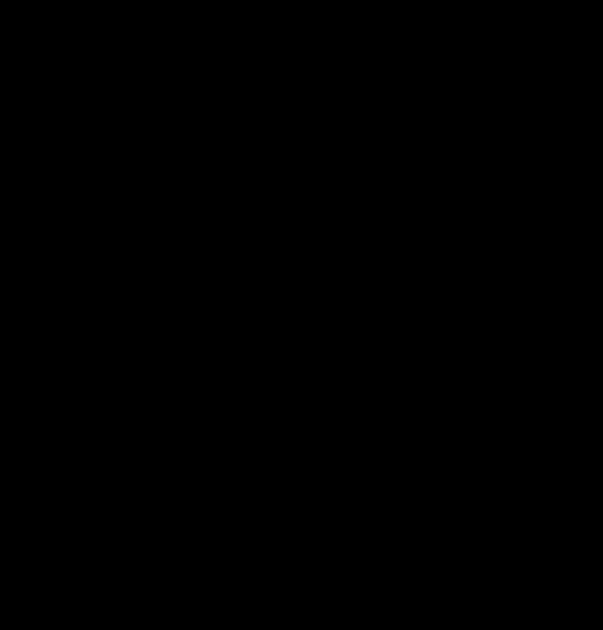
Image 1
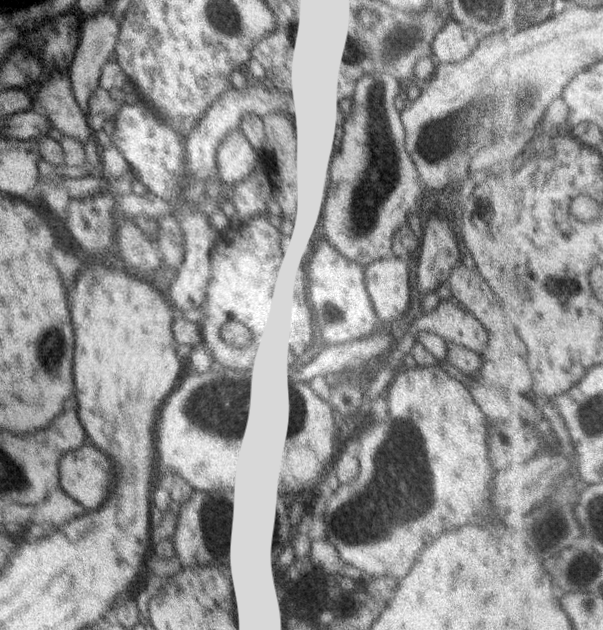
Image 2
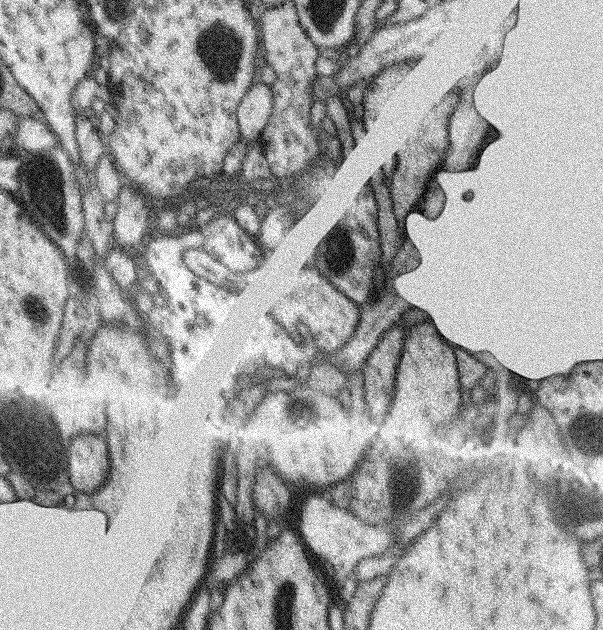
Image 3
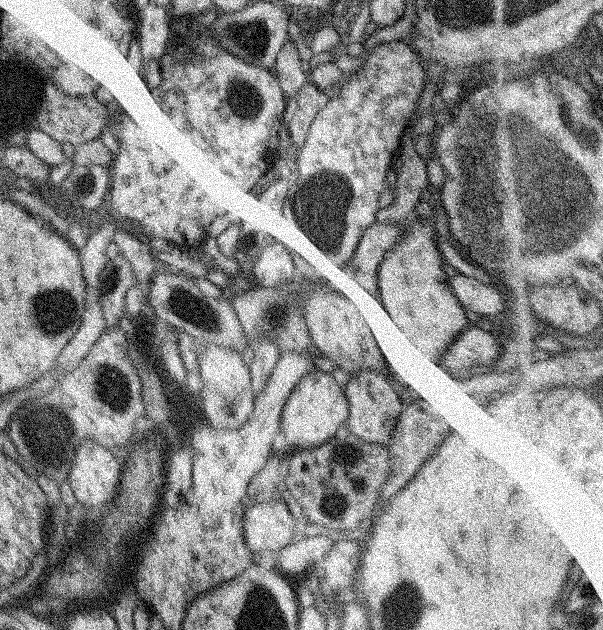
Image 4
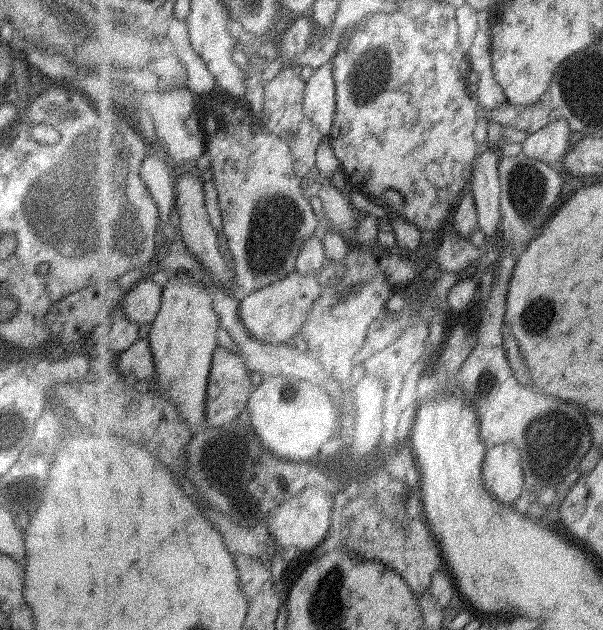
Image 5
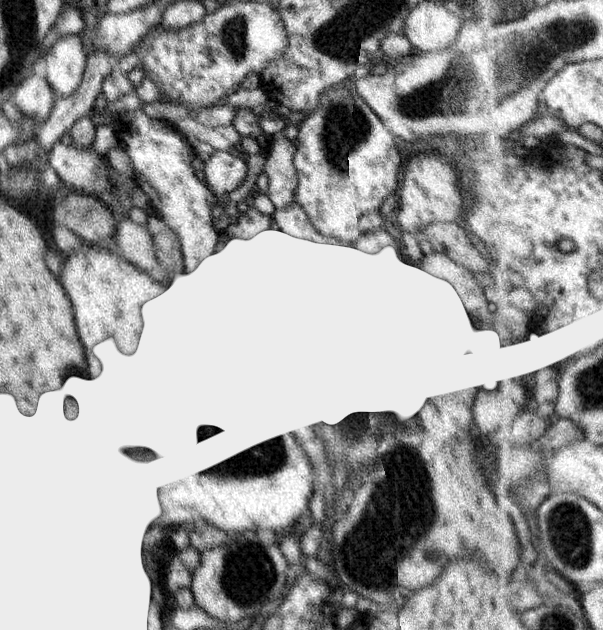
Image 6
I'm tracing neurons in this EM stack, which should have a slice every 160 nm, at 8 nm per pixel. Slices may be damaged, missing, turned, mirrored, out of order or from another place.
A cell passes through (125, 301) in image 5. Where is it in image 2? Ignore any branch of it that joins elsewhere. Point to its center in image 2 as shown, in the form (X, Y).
(449, 322)

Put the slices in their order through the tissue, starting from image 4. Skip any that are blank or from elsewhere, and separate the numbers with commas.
4, 5, 3, 2, 6

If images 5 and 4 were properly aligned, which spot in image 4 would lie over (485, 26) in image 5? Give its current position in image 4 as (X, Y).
(134, 23)

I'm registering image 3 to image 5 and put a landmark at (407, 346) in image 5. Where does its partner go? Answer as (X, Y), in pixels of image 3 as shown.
(171, 335)

